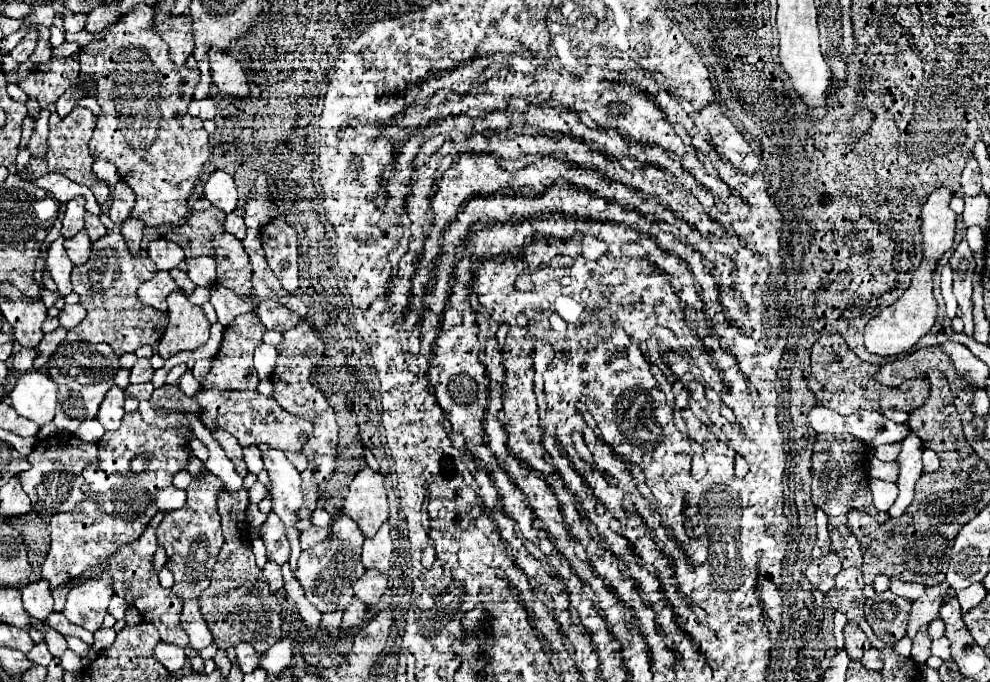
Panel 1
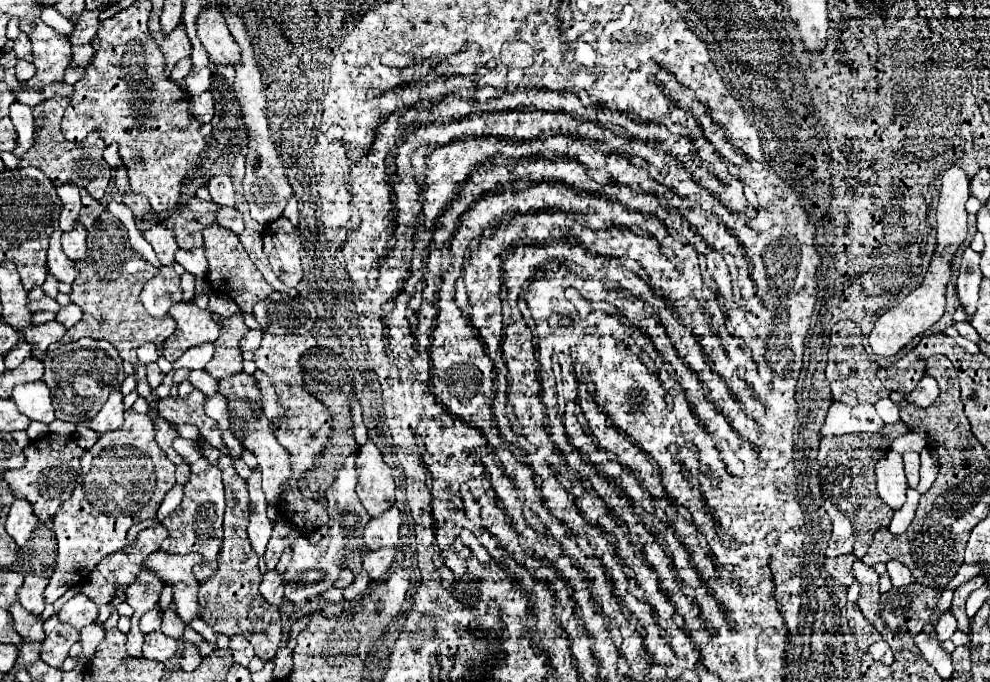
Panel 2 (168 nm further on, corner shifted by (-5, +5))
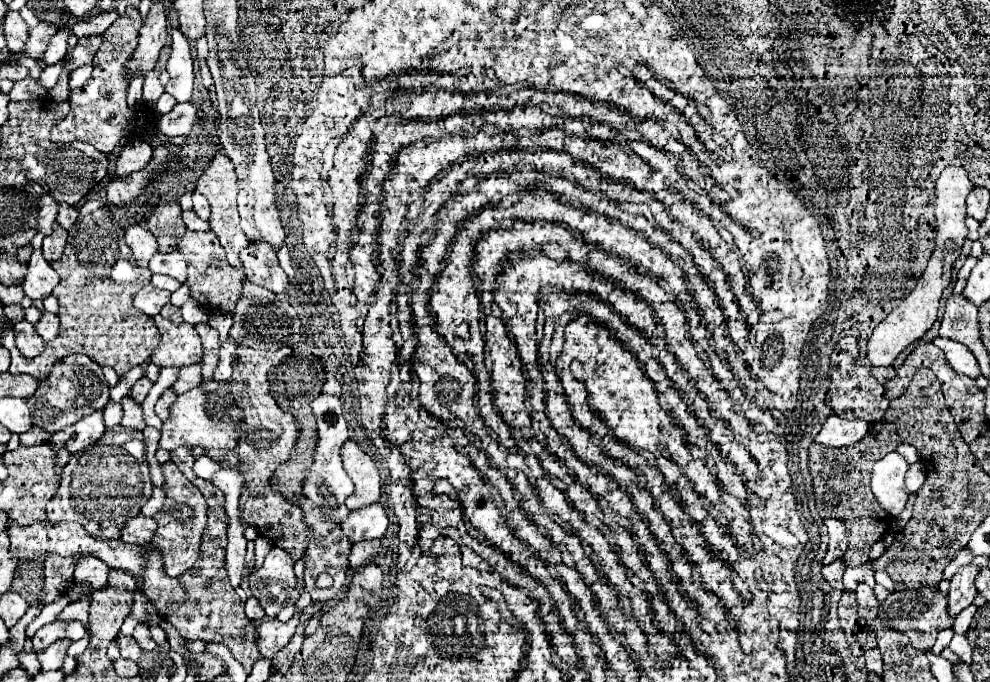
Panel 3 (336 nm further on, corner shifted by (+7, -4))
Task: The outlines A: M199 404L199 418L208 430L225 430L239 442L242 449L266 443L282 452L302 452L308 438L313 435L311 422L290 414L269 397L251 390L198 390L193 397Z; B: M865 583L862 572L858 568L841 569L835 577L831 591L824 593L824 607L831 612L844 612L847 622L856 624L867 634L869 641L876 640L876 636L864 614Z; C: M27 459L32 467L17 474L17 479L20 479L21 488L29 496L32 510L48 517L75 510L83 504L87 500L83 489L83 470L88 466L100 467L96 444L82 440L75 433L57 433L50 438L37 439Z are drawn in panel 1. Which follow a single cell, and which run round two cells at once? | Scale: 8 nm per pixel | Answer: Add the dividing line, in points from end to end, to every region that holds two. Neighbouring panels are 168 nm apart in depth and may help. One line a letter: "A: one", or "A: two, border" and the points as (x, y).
A: one
B: one
C: one

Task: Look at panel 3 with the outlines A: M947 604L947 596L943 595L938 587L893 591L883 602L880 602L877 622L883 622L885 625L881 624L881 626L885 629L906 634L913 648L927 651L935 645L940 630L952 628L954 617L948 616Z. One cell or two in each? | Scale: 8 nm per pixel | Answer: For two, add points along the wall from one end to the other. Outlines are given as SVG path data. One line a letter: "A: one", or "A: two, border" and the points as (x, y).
A: one

